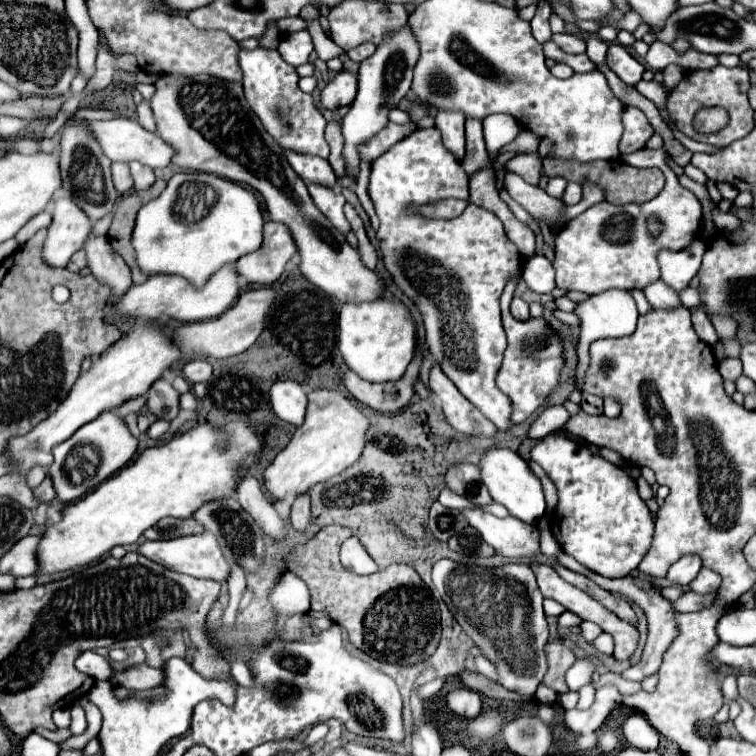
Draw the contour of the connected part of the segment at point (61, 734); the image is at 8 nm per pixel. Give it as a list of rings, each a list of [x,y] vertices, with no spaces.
[[[37,729],[37,733],[41,733],[43,737],[55,741],[55,743],[63,743],[65,739],[71,737],[71,731],[69,729],[57,729],[57,731],[47,731],[47,729]]]

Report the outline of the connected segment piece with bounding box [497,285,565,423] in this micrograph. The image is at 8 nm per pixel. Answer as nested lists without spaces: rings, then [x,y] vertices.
[[[507,285],[501,295],[501,313],[503,313],[503,327],[507,333],[507,349],[505,349],[503,367],[499,369],[499,375],[497,375],[497,387],[513,401],[511,419],[515,423],[523,423],[539,409],[539,405],[545,403],[549,393],[557,387],[559,373],[565,363],[563,347],[559,345],[559,335],[547,325],[543,317],[539,319],[531,317],[527,321],[513,319],[507,303]]]

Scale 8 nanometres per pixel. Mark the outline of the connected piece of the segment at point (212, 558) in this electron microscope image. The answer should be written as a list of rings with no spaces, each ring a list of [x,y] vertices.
[[[205,531],[203,535],[189,535],[189,537],[177,537],[177,539],[167,539],[167,541],[143,541],[137,547],[137,553],[145,555],[147,559],[151,559],[171,571],[185,573],[185,575],[199,577],[199,579],[213,579],[219,583],[227,581],[229,571],[231,571],[231,565],[225,561],[215,535],[211,535],[209,531]]]

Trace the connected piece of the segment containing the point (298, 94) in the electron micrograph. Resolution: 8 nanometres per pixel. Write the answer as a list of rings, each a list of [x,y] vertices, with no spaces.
[[[257,47],[255,51],[241,51],[239,65],[243,69],[243,87],[247,103],[261,119],[265,131],[287,151],[327,159],[329,145],[323,137],[327,121],[323,113],[317,109],[313,97],[297,87],[299,75],[295,67],[283,61],[283,57],[277,51],[267,51],[261,47]]]

